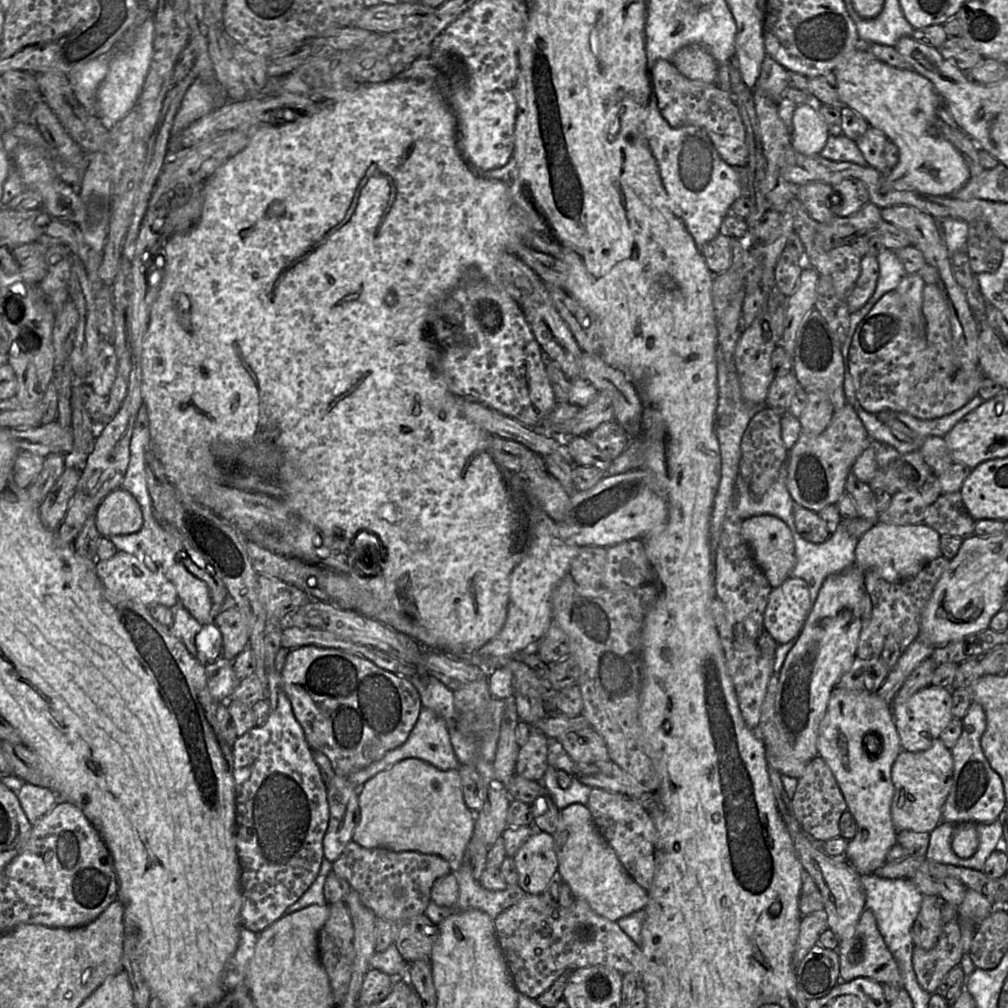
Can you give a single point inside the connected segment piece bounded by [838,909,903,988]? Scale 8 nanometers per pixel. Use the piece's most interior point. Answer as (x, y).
(864, 955)

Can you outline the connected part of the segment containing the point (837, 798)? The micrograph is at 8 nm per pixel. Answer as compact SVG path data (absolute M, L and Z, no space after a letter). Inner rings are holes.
M820 756L807 763L798 779L791 806L795 819L812 840L826 842L840 836L839 820L847 811L847 804L830 768Z

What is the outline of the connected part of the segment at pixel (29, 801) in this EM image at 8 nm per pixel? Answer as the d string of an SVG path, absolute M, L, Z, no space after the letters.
M30 783L22 785L17 797L31 825L51 811L58 802L58 797L52 790Z

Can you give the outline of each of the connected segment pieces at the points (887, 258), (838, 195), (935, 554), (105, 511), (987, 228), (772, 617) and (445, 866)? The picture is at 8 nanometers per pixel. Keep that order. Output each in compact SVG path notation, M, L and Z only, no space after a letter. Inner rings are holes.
M884 247L876 258L879 264L879 277L875 291L865 305L853 313L863 313L870 306L868 314L880 298L886 293L896 290L901 280L907 275L895 251Z
M846 178L831 186L829 209L834 216L842 218L850 216L869 202L868 189L857 178Z
M876 522L862 537L855 549L855 564L867 571L876 570L888 582L902 582L915 577L930 561L942 556L940 535L924 523L891 525Z
M123 488L111 491L101 501L94 518L101 537L134 534L143 523L138 502Z
M975 220L968 225L967 253L973 273L996 272L1003 259L1003 241L986 221Z
M791 575L780 586L772 589L764 612L764 628L778 644L787 643L799 636L810 609L812 606L807 582Z
M352 840L332 863L332 871L358 892L362 903L373 911L376 918L392 921L398 926L424 914L432 901L433 883L451 873L448 862L439 855L416 851L394 852L386 848L368 849Z

